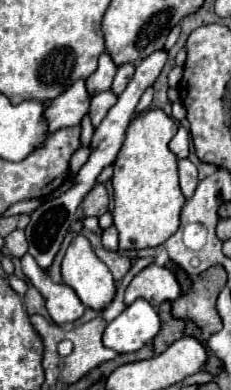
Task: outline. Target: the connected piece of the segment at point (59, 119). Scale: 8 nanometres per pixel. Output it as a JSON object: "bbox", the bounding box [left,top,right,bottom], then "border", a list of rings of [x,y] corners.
{"bbox":[45,79,91,133],"border":[[[83,79],[73,83],[57,99],[49,101],[45,117],[47,117],[51,133],[55,133],[57,129],[63,129],[63,127],[79,125],[83,121],[83,117],[89,113],[89,103],[91,103],[91,95],[89,95]]]}

